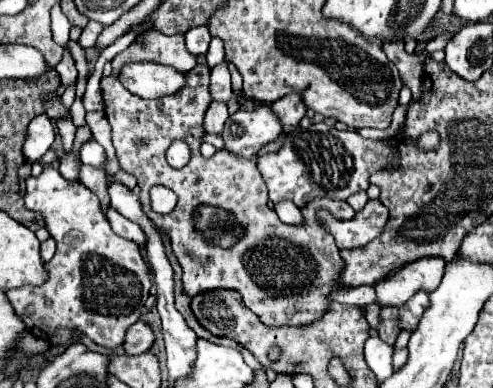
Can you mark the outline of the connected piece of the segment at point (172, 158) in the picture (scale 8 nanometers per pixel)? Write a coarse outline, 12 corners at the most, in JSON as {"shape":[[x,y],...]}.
{"shape":[[175,141],[167,149],[171,167],[183,167],[189,161],[189,147]]}

